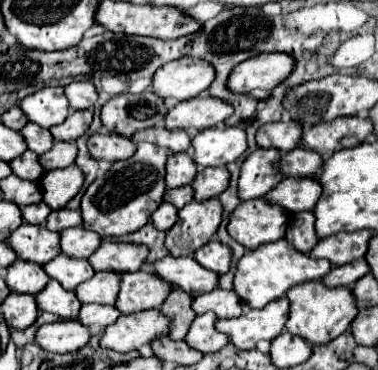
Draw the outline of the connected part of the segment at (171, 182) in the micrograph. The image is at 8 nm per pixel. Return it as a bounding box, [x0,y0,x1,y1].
[166,153,198,187]

